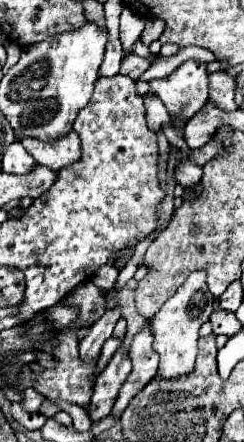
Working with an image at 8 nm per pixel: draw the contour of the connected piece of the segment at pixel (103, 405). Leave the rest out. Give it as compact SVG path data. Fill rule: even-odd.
M119 349L109 365L105 367L105 371L97 377L95 381L95 389L93 389L93 397L91 397L91 403L89 403L89 419L91 423L97 423L101 419L105 419L111 409L113 409L113 403L119 395L119 389L123 385L123 381L129 377L131 373L131 361L129 357Z

